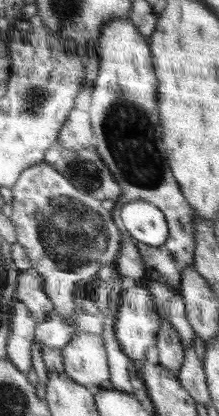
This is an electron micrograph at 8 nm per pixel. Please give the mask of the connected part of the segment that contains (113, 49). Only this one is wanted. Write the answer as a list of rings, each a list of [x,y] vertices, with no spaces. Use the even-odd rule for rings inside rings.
[[[126,18],[108,20],[101,29],[99,69],[93,82],[89,116],[95,136],[98,155],[121,187],[121,196],[110,211],[123,240],[130,241],[140,253],[145,273],[140,282],[157,282],[180,293],[182,273],[194,269],[196,240],[193,217],[195,211],[186,201],[179,183],[167,164],[163,144],[163,129],[158,107],[158,78],[153,68],[149,43]],[[136,200],[149,201],[164,213],[169,229],[169,239],[163,245],[152,246],[137,241],[126,231],[120,209]]]

